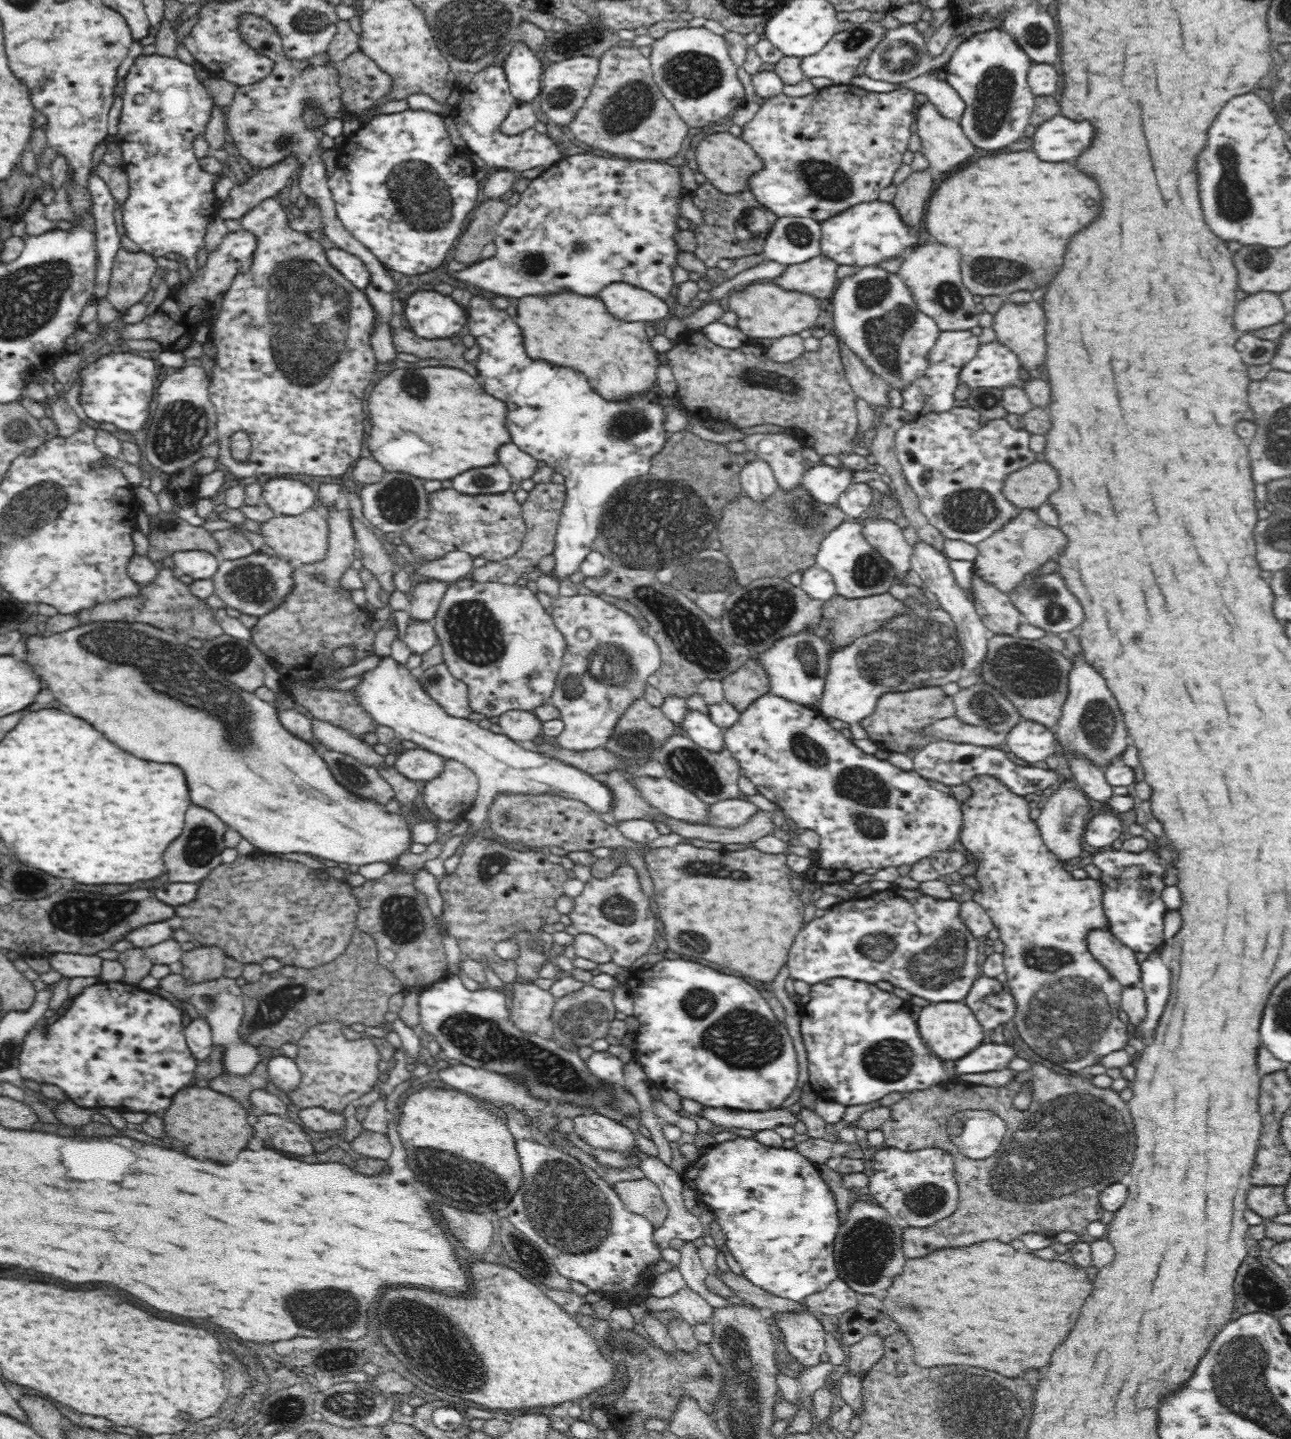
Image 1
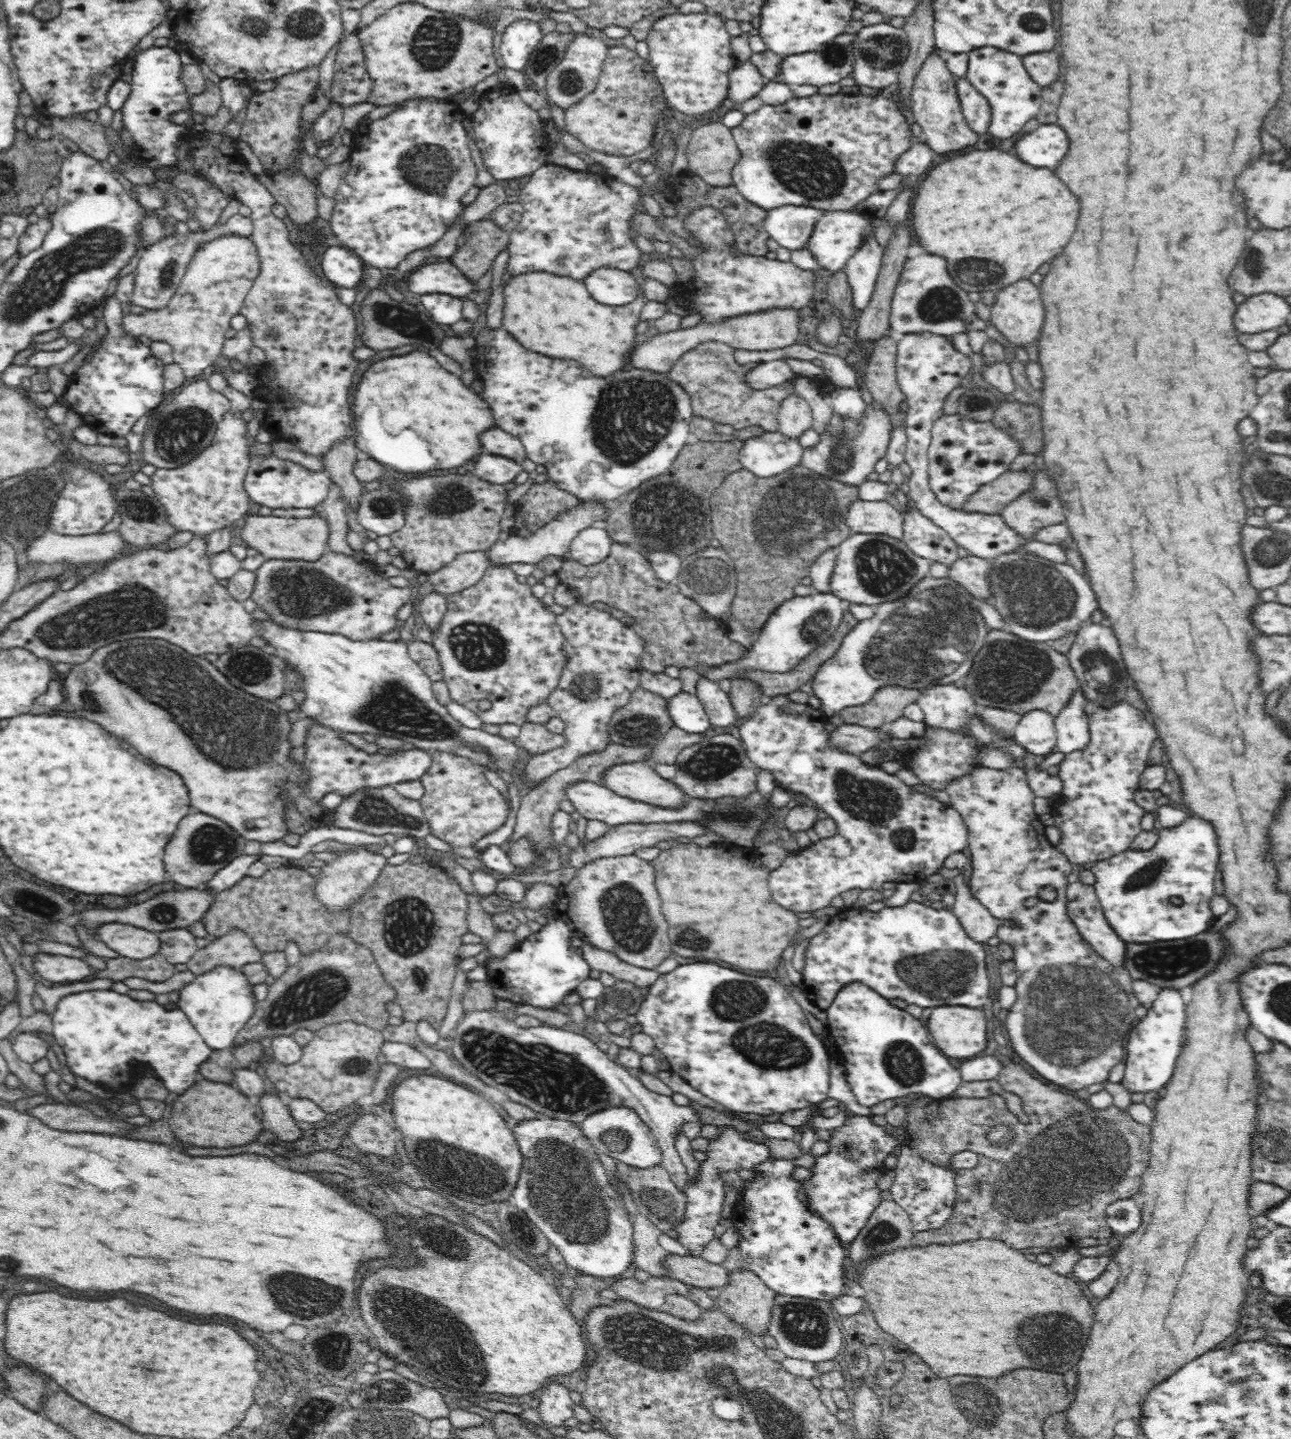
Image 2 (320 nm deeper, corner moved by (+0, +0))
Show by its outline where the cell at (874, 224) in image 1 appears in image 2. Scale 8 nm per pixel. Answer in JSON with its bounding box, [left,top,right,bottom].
[806,210,873,273]

